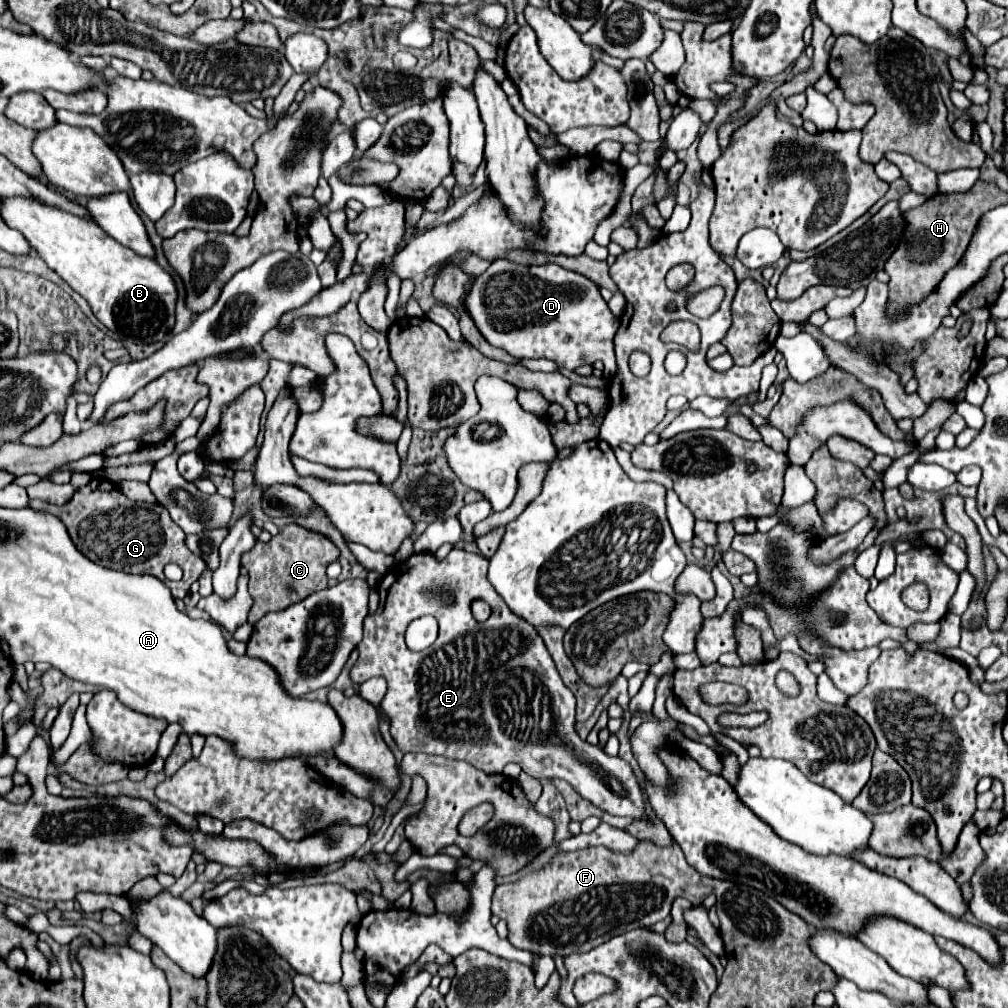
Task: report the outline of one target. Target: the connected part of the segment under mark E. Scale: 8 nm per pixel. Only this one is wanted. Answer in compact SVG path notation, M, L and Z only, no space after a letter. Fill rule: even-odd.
M451 549L441 563L429 557L429 553L419 553L395 565L377 585L377 611L369 613L363 621L363 639L357 645L359 659L349 671L351 681L355 685L371 677L383 677L387 681L381 707L391 717L391 737L403 753L423 751L461 759L485 773L501 773L507 763L515 761L531 777L567 781L581 797L611 815L639 817L643 813L643 799L631 765L621 757L605 755L603 749L579 737L575 729L575 695L559 677L537 629L523 617L511 613L509 605L487 581L487 567L487 557L463 549ZM441 589L451 591L455 603L445 605L437 599L437 591ZM473 599L483 599L491 605L491 617L485 623L473 619ZM423 615L435 615L439 637L425 651L411 651L405 645L405 629L409 621Z

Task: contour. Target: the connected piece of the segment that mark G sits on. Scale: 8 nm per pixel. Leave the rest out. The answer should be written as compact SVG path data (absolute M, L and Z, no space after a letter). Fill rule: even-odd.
M93 477L89 485L79 487L73 499L63 507L55 507L37 499L33 499L29 505L35 511L45 511L59 517L65 523L75 547L93 563L125 573L149 573L161 579L177 599L183 599L189 593L191 583L197 581L205 569L205 561L185 547L185 533L171 521L163 505L129 501L123 497L119 487L109 483L105 477ZM167 563L177 563L183 569L181 581L171 583L165 579L163 567Z

